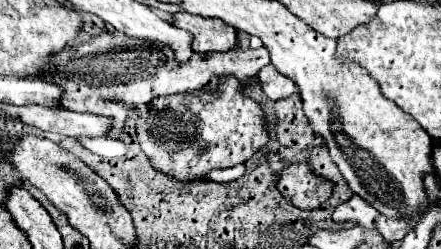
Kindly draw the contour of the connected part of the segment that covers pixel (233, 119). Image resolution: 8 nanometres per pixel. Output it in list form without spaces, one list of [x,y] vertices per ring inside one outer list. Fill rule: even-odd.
[[[218,76],[204,88],[216,90],[218,98],[204,104],[196,100],[196,96],[158,96],[152,98],[148,106],[150,118],[140,118],[136,122],[140,148],[150,164],[186,184],[204,180],[210,170],[232,168],[240,162],[248,162],[266,146],[270,136],[262,104],[242,92],[242,82],[236,80],[236,76]]]

